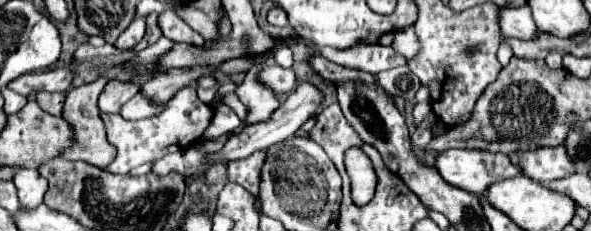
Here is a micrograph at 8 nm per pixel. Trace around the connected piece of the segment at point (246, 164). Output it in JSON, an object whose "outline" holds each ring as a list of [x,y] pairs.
{"outline":[[[252,153],[246,159],[238,159],[238,161],[230,161],[226,165],[228,169],[228,180],[235,182],[250,191],[254,197],[258,197],[258,175],[260,175],[260,165],[264,161],[264,153]]]}

